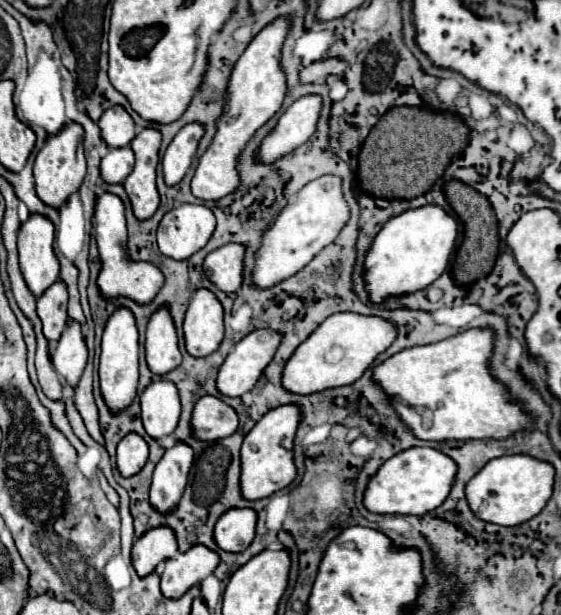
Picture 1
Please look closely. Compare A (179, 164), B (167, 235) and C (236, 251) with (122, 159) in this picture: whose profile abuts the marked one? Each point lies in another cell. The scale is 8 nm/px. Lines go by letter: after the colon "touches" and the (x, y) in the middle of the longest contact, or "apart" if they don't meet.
A: apart
B: apart
C: apart

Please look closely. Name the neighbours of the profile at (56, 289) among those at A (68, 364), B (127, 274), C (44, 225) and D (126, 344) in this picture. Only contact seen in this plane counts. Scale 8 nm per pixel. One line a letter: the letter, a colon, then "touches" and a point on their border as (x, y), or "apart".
A: touches (62, 331)
B: apart
C: touches (46, 289)
D: apart

